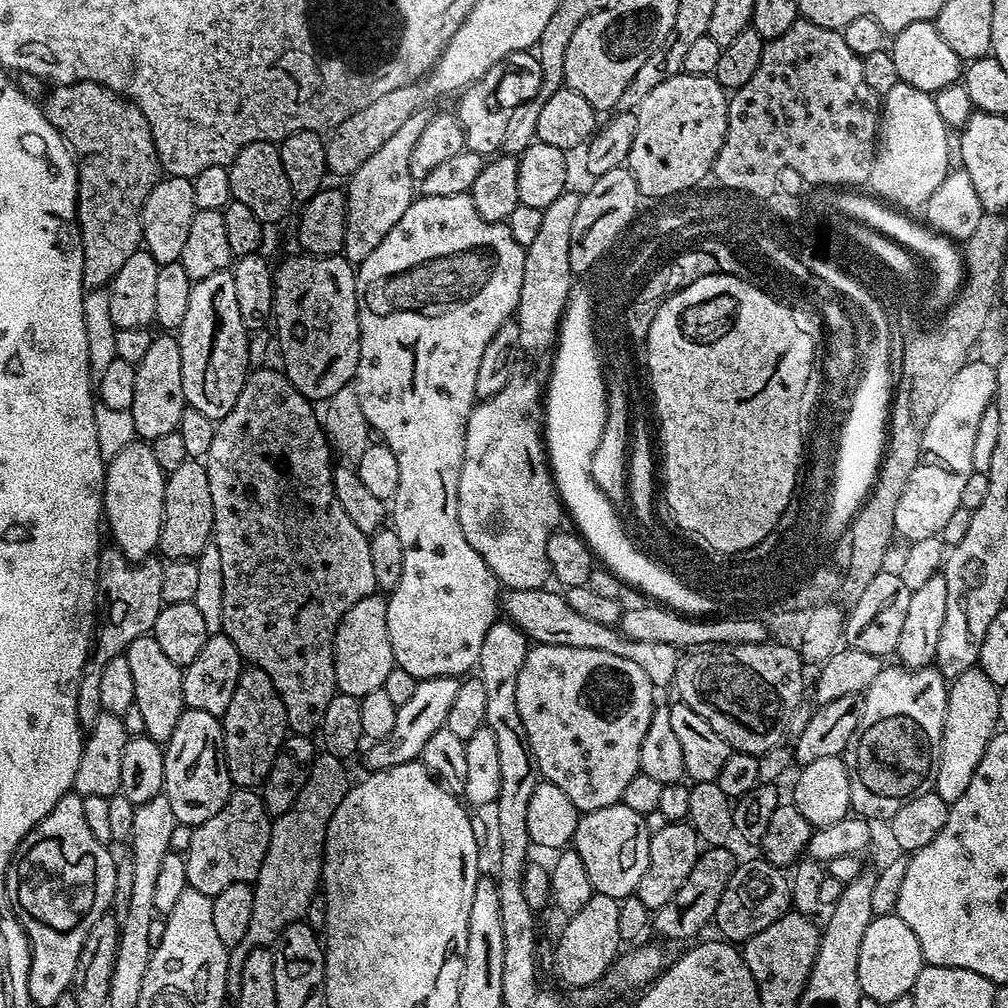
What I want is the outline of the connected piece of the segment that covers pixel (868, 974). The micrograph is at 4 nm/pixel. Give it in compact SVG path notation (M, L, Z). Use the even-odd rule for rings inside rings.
M895 914L873 916L862 930L862 946L858 949L858 986L863 995L874 998L881 1006L911 993L918 974L925 968L922 946L914 938L914 930Z

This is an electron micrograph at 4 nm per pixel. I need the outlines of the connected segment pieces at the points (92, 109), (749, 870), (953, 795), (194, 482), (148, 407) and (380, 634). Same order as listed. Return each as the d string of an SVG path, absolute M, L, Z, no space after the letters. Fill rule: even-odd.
M87 82L61 90L46 114L76 157L76 218L84 255L84 287L111 285L126 258L141 247L140 215L150 190L162 178L150 126L125 99Z
M763 858L748 860L745 864L743 861L737 863L730 882L726 882L726 890L722 890L722 898L714 917L714 928L721 932L717 933L725 941L743 942L782 918L789 911L791 903L792 886L789 877L781 869L775 868Z
M973 666L966 674L961 674L951 681L948 690L948 716L944 720L944 737L940 743L940 768L936 772L935 791L938 798L942 798L951 805L966 793L967 787L974 778L975 768L982 760L987 744L991 742L998 728L998 708L988 700L980 701L972 696L968 700L968 692L977 692L984 696L993 691L990 678L986 678L979 667Z
M187 460L178 470L167 473L164 482L164 513L158 552L165 561L191 561L199 556L214 533L214 502L210 499L207 467L199 460Z
M160 334L150 342L150 350L136 365L134 378L134 402L131 414L134 420L136 436L145 442L162 438L162 434L170 434L180 427L182 410L186 406L182 390L182 354L180 341L175 335Z
M383 595L362 598L336 627L336 647L332 649L336 687L343 695L361 697L370 690L384 687L390 670L396 667L394 650L388 633L388 602Z

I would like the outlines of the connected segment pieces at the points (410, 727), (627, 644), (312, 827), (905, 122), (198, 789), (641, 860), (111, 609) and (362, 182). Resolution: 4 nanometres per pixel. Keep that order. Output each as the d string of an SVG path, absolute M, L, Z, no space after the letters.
M443 676L433 680L421 680L414 690L414 706L405 706L400 709L398 722L394 722L394 730L386 734L384 740L369 743L368 753L364 756L365 769L368 772L386 770L390 766L410 764L421 759L429 741L440 728L448 723L450 705L458 694L460 680L455 676Z
M544 588L530 590L508 590L502 596L502 612L511 623L515 624L529 641L536 644L553 644L554 646L574 646L586 650L606 650L610 654L618 654L622 658L630 658L630 662L638 662L642 670L646 670L646 678L650 678L653 686L671 685L678 667L677 645L655 644L646 640L630 640L613 625L593 622L591 618L582 618L564 601L558 591L548 592Z
M325 752L317 755L301 794L290 810L275 819L266 860L262 862L252 890L256 916L293 916L299 921L317 895L322 884L325 832L334 810L350 787L343 764L334 755Z
M896 84L890 94L882 97L882 111L878 117L878 143L872 167L870 188L884 204L899 210L923 209L924 204L942 186L950 171L948 165L948 135L950 129L944 124L935 106L935 95L914 90L909 84Z
M185 707L178 726L164 748L164 797L174 810L177 825L195 826L222 810L234 785L224 757L224 726L206 710Z
M622 802L581 815L574 847L586 865L593 889L599 895L621 901L637 891L639 880L647 870L649 837L644 813L630 810L630 806Z
M108 546L100 553L100 573L96 575L96 598L98 604L98 623L94 628L94 643L88 653L88 660L84 663L84 676L78 686L78 718L81 729L87 730L94 726L94 722L102 715L100 699L98 698L98 682L100 675L110 658L118 658L125 655L133 642L139 636L147 636L152 631L154 622L158 618L162 603L160 600L163 572L165 565L159 559L149 558L143 562L131 566L126 563L123 556L116 551L115 547Z
M418 110L406 118L402 127L381 148L374 150L374 154L370 154L370 158L366 158L366 162L362 162L362 166L358 166L358 170L347 181L348 221L344 227L342 255L349 264L358 266L370 258L378 242L382 242L390 230L394 230L398 218L402 218L402 214L406 214L412 205L414 181L410 174L410 156L414 146L418 146L418 138L422 138L429 119L429 113L424 113L424 110Z

